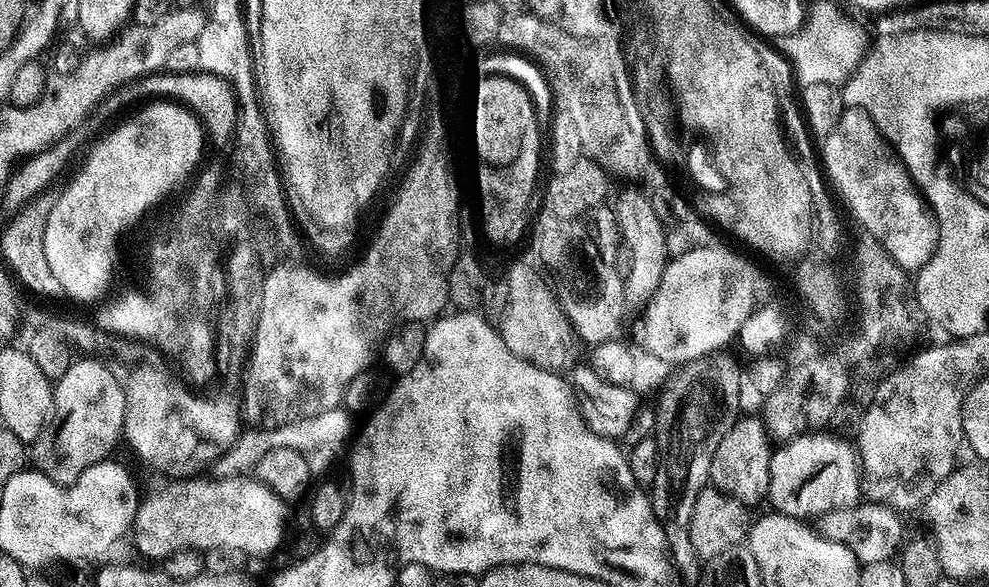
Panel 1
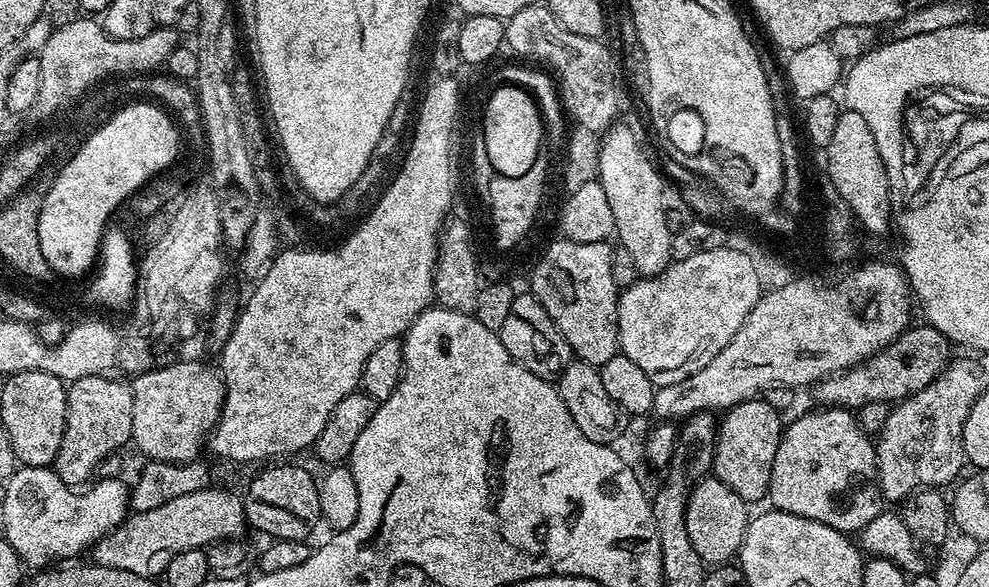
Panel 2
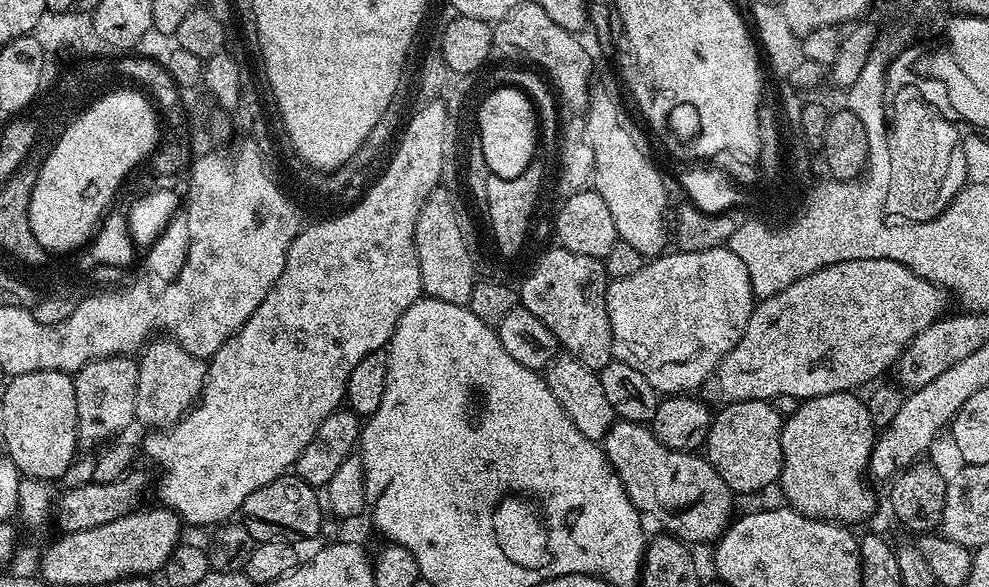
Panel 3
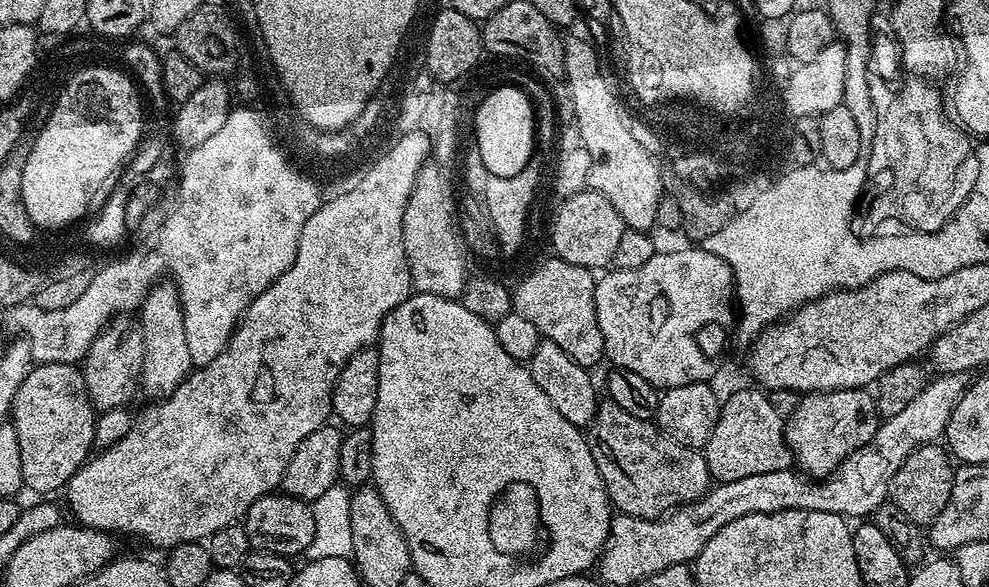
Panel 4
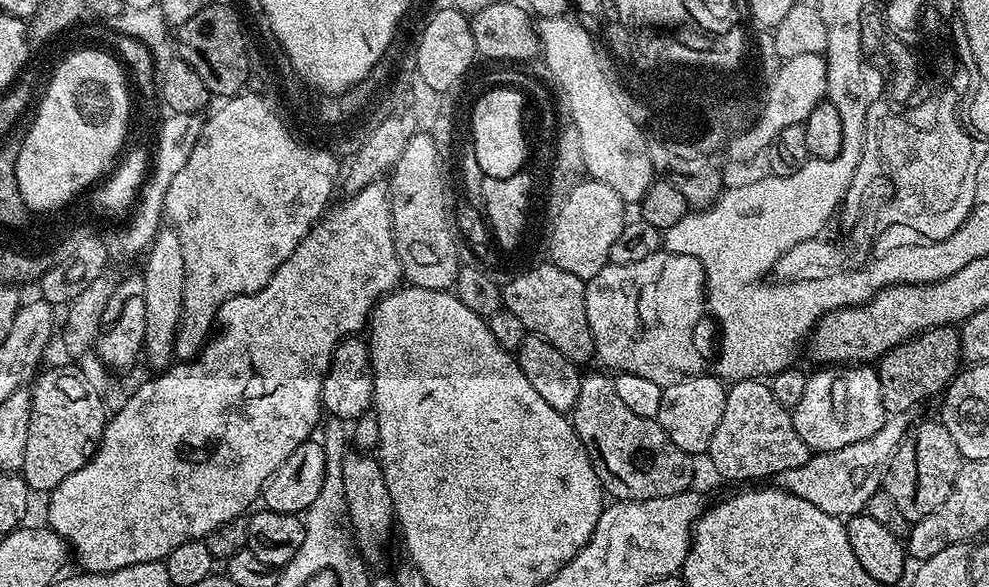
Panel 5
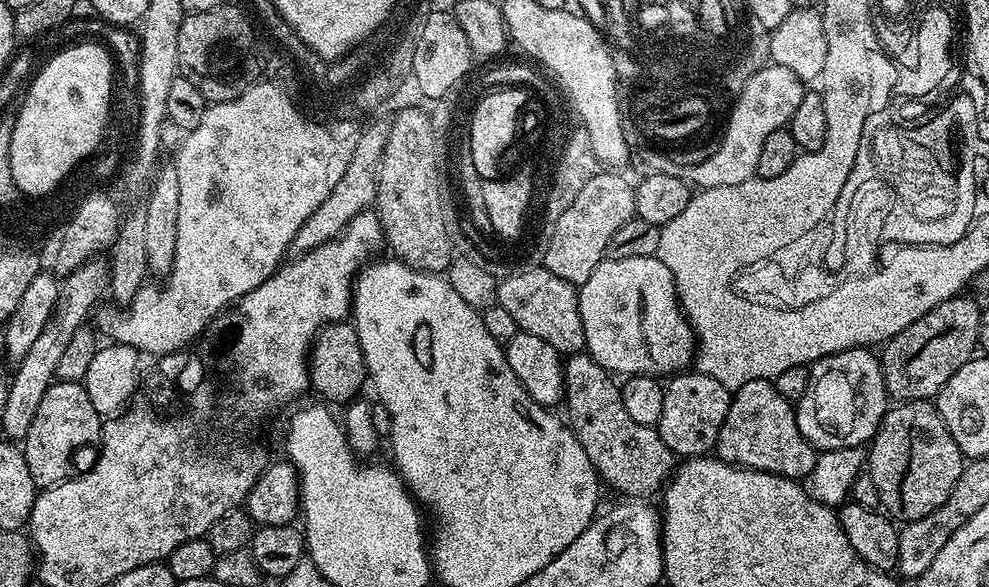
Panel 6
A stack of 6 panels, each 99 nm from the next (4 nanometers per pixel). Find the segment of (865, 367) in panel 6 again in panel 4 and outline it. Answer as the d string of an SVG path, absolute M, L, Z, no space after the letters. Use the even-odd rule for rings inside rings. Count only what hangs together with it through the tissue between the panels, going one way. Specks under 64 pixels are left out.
M843 388L833 392L810 392L800 397L798 410L787 417L784 436L792 452L795 467L809 478L823 478L830 475L854 450L866 446L874 438L882 420L876 413L876 402L871 391L862 388Z

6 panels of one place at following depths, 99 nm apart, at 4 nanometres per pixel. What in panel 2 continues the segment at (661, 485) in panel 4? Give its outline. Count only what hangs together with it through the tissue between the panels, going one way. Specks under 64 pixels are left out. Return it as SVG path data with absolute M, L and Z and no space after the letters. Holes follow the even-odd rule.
M705 478L693 488L688 495L688 505L686 506L686 534L690 534L690 542L694 542L694 550L698 550L698 558L704 560L708 566L724 566L729 563L728 560L739 553L744 535L748 529L750 519L749 501L738 498L730 486L726 486L722 481L715 478Z

